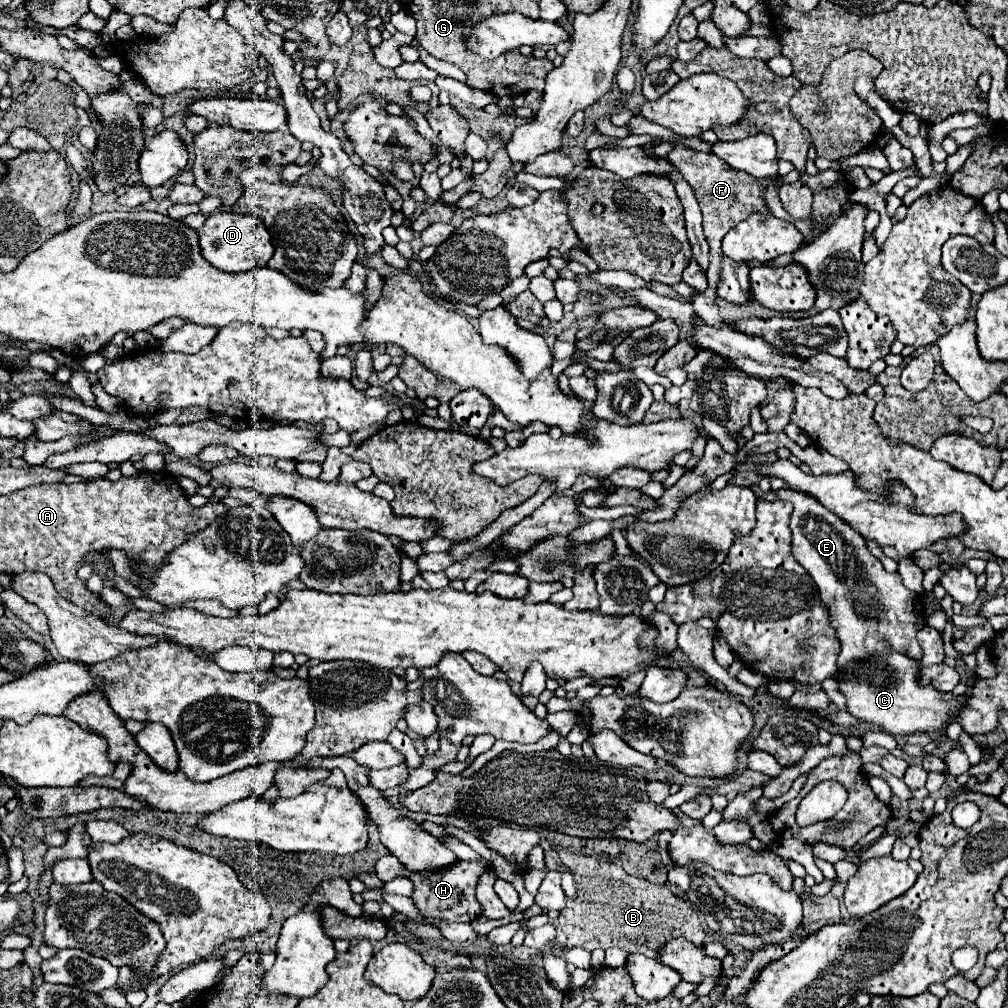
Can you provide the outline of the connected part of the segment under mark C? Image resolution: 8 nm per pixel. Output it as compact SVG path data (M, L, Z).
M888 648L886 654L874 654L866 660L848 664L844 670L834 674L834 680L838 682L838 690L846 696L846 712L856 720L876 724L894 736L910 736L918 732L938 736L940 728L958 718L970 698L954 696L946 700L946 692L920 682L920 670L920 660Z

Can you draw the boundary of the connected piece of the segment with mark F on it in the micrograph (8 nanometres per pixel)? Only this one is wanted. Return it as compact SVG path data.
M676 146L668 158L678 164L684 180L690 182L690 186L694 186L694 194L698 198L698 204L702 208L702 214L704 214L704 236L710 244L710 266L708 266L708 288L702 292L702 294L696 294L694 296L694 310L698 316L702 316L702 320L714 328L722 326L724 320L718 312L718 304L716 304L716 286L718 286L718 280L722 278L722 248L720 248L720 242L724 238L724 234L734 228L738 222L746 220L750 214L754 212L766 212L770 210L766 206L766 200L764 200L764 190L774 184L774 186L780 186L782 184L782 176L774 176L774 178L754 178L750 176L748 172L742 172L742 170L736 170L736 168L730 168L724 160L720 160L718 156L714 154L704 154L704 152L696 152L696 150L688 150L688 148L682 148L682 146Z

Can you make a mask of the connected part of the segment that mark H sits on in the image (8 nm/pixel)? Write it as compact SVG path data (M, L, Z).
M388 854L382 856L376 862L376 872L378 878L382 882L392 880L396 876L408 876L414 882L414 892L412 892L412 902L414 906L420 910L420 914L428 920L440 920L444 924L458 924L458 922L472 922L476 918L482 916L482 904L476 898L476 884L478 878L490 868L490 862L486 858L474 860L474 862L466 862L466 860L458 860L446 868L438 868L438 870L422 870L422 872L410 872L406 868L402 868L402 862Z

